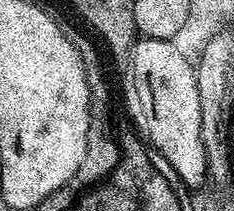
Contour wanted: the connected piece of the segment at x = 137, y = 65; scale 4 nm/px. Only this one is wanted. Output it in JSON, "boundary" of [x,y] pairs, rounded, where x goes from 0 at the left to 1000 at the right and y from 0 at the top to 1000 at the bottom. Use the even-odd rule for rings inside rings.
{"boundary":[[[603,180],[551,242],[543,299],[560,332],[560,398],[577,455],[551,550],[585,583],[590,616],[624,645],[615,659],[632,697],[722,773],[718,810],[744,839],[756,829],[786,886],[812,900],[821,882],[885,858],[893,773],[876,744],[876,701],[859,682],[842,332],[829,289],[808,289],[756,218],[731,190]]]}

